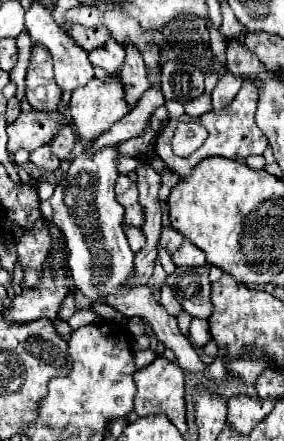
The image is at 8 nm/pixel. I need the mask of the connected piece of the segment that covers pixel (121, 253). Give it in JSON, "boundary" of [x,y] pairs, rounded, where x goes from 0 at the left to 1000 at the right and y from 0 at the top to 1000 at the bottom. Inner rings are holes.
{"boundary":[[[408,331],[352,336],[331,354],[289,345],[261,358],[246,372],[232,404],[197,417],[197,431],[176,454],[141,463],[141,476],[155,494],[183,508],[197,508],[218,531],[232,535],[232,562],[239,562],[239,608],[254,617],[254,635],[268,658],[282,658],[317,685],[359,680],[373,694],[415,703],[444,721],[500,721],[514,726],[549,766],[577,776],[585,789],[613,794],[634,834],[655,834],[683,848],[739,853],[768,871],[782,871],[796,853],[789,825],[768,816],[739,830],[704,821],[697,803],[669,785],[662,766],[634,753],[620,721],[599,717],[570,689],[549,685],[535,658],[521,644],[458,644],[451,626],[472,621],[472,576],[458,571],[451,544],[430,522],[437,503],[437,472],[408,458],[401,444],[401,413],[415,404],[408,390],[415,372],[415,340]]]}

